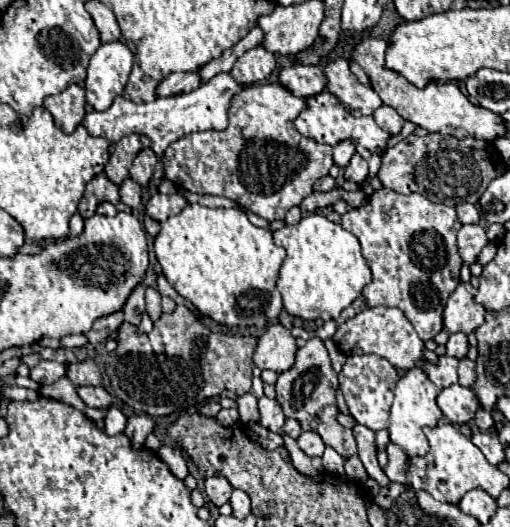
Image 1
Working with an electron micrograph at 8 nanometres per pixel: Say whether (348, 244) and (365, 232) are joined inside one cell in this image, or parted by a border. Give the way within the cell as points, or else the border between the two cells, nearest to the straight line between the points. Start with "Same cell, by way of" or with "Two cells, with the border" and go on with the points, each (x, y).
Two cells, with the border (358, 298), (362, 295), (362, 290), (372, 281), (372, 271), (366, 259), (362, 256), (358, 238), (345, 228), (342, 228), (341, 224)

